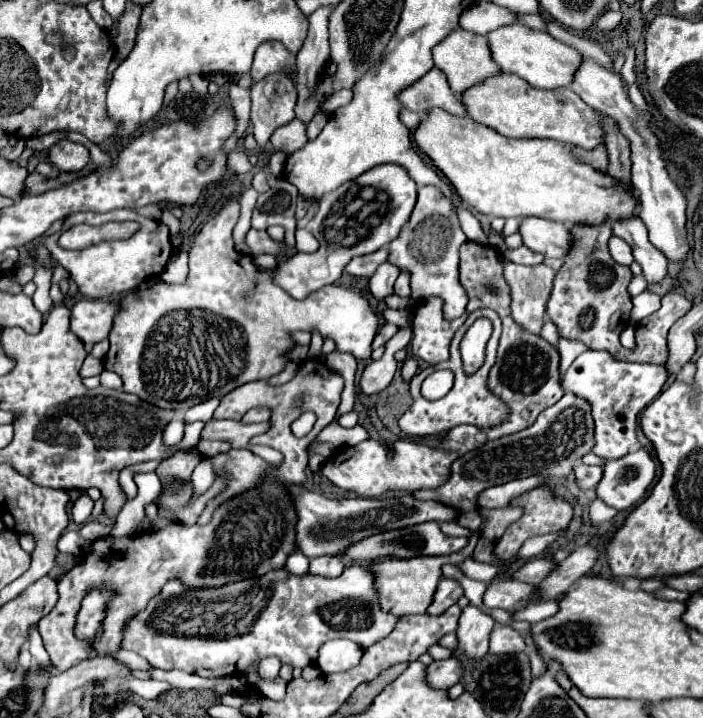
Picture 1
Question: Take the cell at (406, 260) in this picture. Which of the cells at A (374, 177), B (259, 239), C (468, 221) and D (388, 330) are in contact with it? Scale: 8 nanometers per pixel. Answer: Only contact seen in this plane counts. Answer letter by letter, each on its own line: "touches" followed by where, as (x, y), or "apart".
A: touches (408, 217)
B: apart
C: touches (460, 225)
D: apart

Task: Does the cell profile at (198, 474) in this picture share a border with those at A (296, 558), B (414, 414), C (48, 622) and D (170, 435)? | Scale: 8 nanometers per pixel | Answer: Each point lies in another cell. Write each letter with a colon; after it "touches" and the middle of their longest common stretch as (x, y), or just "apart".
A: apart
B: apart
C: touches (206, 489)
D: apart

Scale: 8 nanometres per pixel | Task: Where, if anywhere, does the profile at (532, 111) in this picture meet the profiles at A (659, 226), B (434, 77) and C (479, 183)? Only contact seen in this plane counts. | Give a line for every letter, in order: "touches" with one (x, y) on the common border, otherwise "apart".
A: touches (582, 99)
B: touches (463, 105)
C: touches (513, 137)

